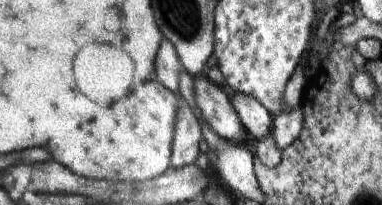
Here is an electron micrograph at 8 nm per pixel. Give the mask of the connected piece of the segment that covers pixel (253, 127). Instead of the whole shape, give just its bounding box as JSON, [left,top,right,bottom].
[231,92,273,141]

